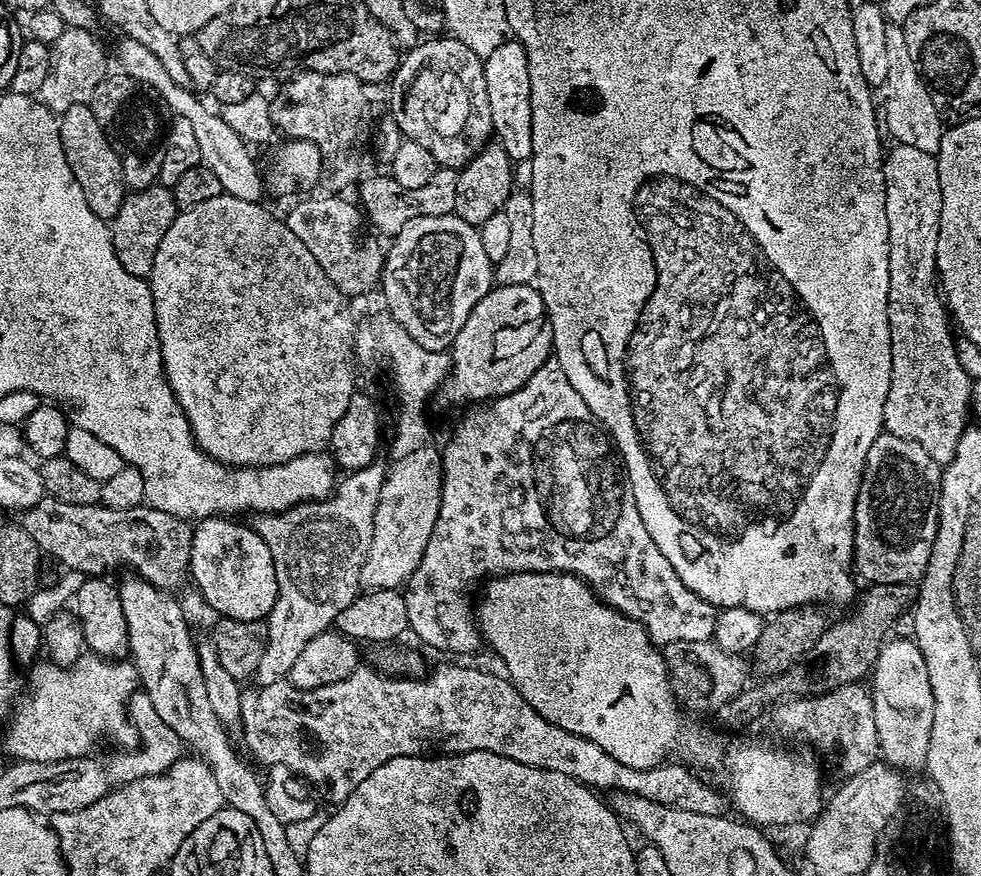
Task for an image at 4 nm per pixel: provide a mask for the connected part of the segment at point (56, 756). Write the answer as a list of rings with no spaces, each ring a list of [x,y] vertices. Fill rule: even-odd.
[[[85,654],[69,668],[51,662],[40,663],[33,663],[30,668],[36,675],[36,688],[26,688],[20,700],[20,713],[13,718],[4,736],[9,757],[22,754],[22,760],[34,758],[34,762],[53,764],[56,760],[89,755],[102,738],[122,750],[139,745],[137,730],[127,711],[128,700],[138,688],[135,666],[131,662]],[[36,706],[38,714],[44,714],[44,740],[36,740]]]

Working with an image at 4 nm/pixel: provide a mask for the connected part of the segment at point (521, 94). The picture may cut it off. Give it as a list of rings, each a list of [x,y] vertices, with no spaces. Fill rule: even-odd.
[[[505,38],[496,45],[494,54],[483,57],[486,74],[486,94],[490,94],[490,118],[495,139],[506,150],[513,162],[532,159],[532,111],[530,110],[530,66],[526,62],[526,50],[515,38]]]

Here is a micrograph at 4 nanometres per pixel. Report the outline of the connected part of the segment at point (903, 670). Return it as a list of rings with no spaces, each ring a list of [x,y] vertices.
[[[889,639],[878,654],[870,673],[870,691],[874,702],[874,726],[878,726],[878,742],[883,763],[900,769],[901,773],[916,772],[928,762],[930,730],[934,726],[934,690],[930,690],[930,674],[926,674],[926,660],[915,639]]]

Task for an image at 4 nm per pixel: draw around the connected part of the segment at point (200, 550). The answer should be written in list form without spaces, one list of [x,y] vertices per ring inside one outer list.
[[[207,516],[205,520],[195,521],[192,530],[192,545],[190,546],[190,562],[188,563],[190,580],[196,583],[196,588],[204,595],[205,602],[208,603],[214,611],[218,612],[216,614],[219,614],[221,617],[240,620],[264,620],[270,614],[270,610],[278,598],[278,582],[274,578],[274,562],[270,558],[270,546],[266,546],[266,542],[262,542],[262,538],[247,523],[235,524],[236,522],[235,519],[222,516]]]

